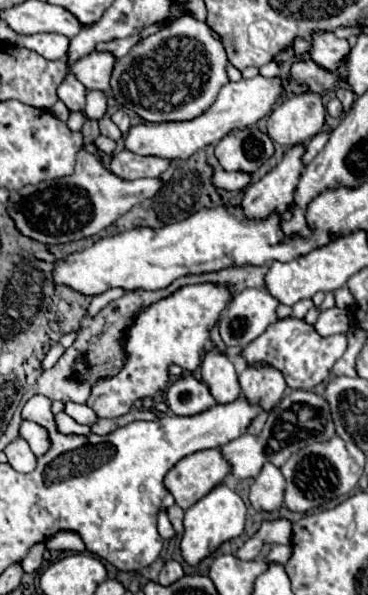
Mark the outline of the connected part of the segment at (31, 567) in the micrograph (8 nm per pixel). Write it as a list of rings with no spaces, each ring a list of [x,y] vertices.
[[[35,544],[35,546],[29,550],[27,558],[21,562],[23,570],[25,570],[25,572],[35,572],[35,570],[41,566],[41,562],[43,562],[43,552],[45,552],[45,544]]]

